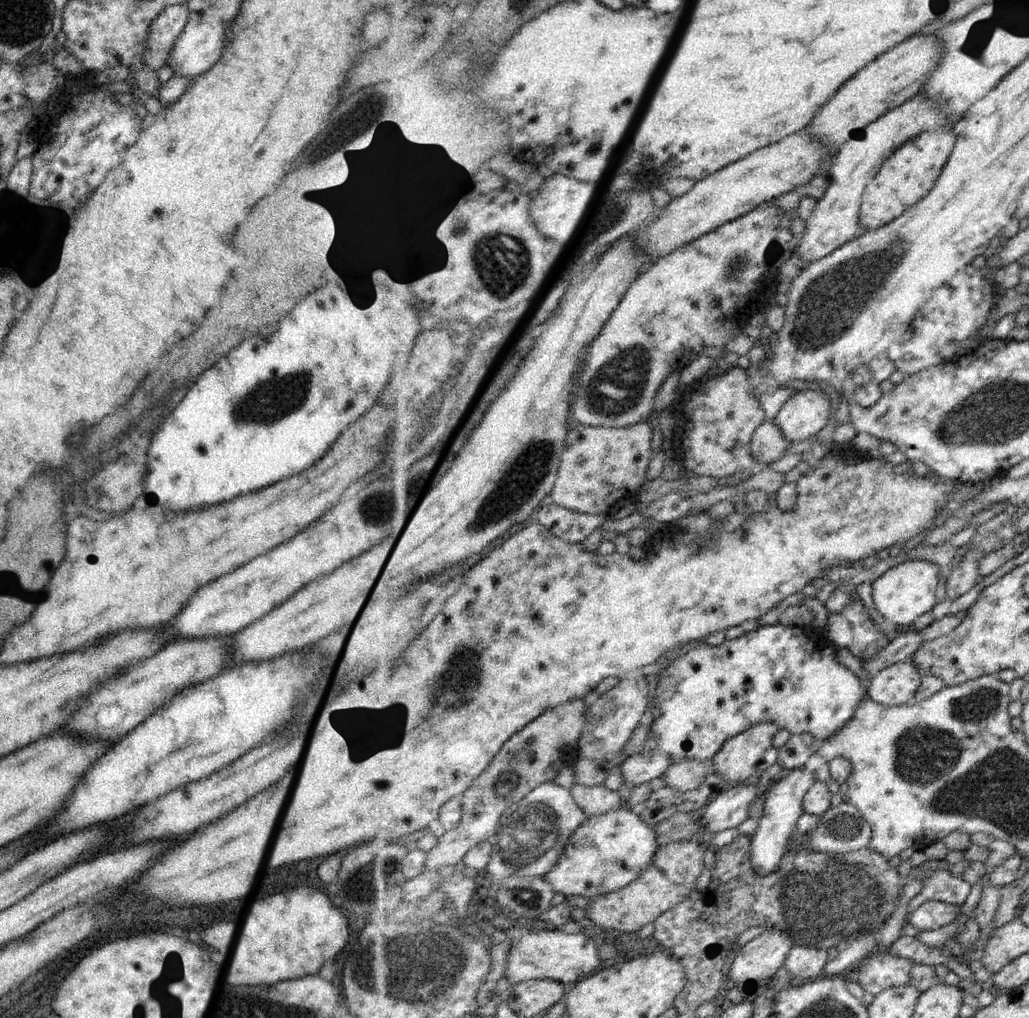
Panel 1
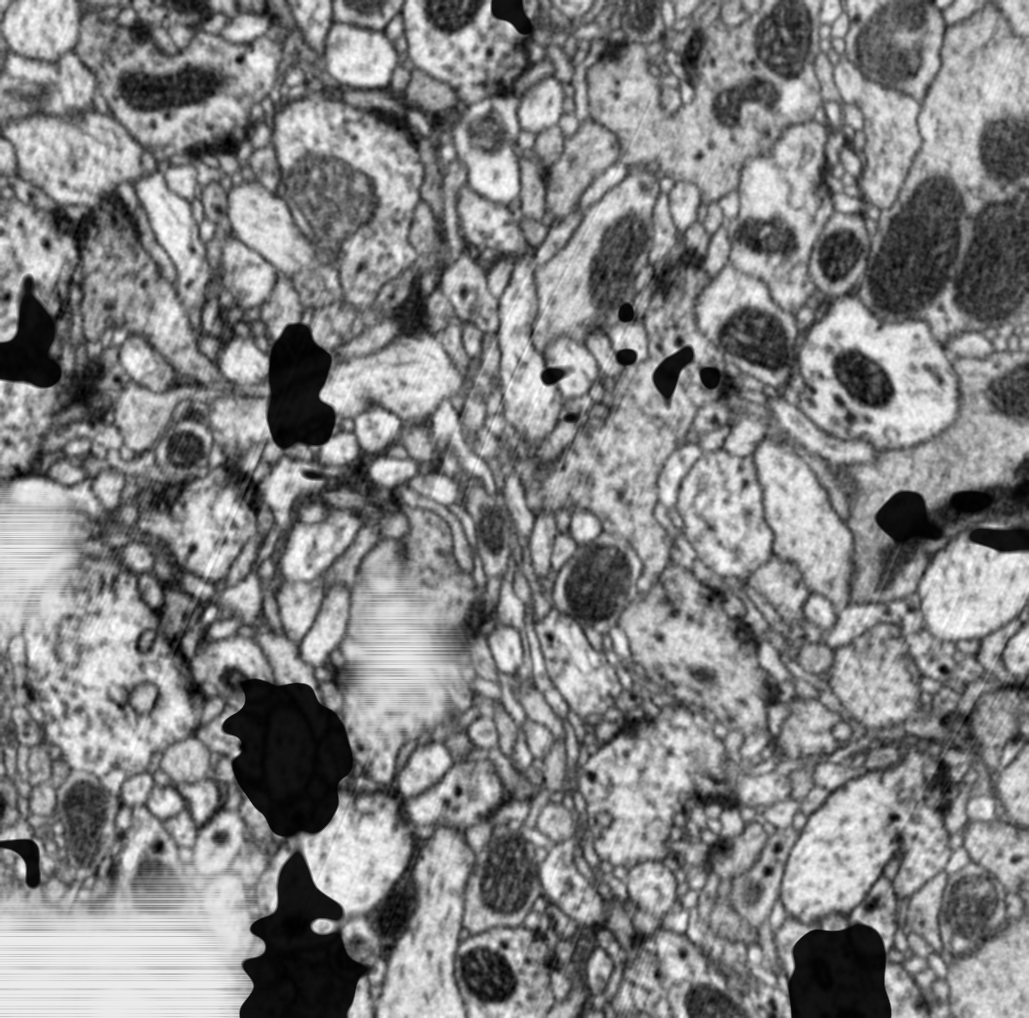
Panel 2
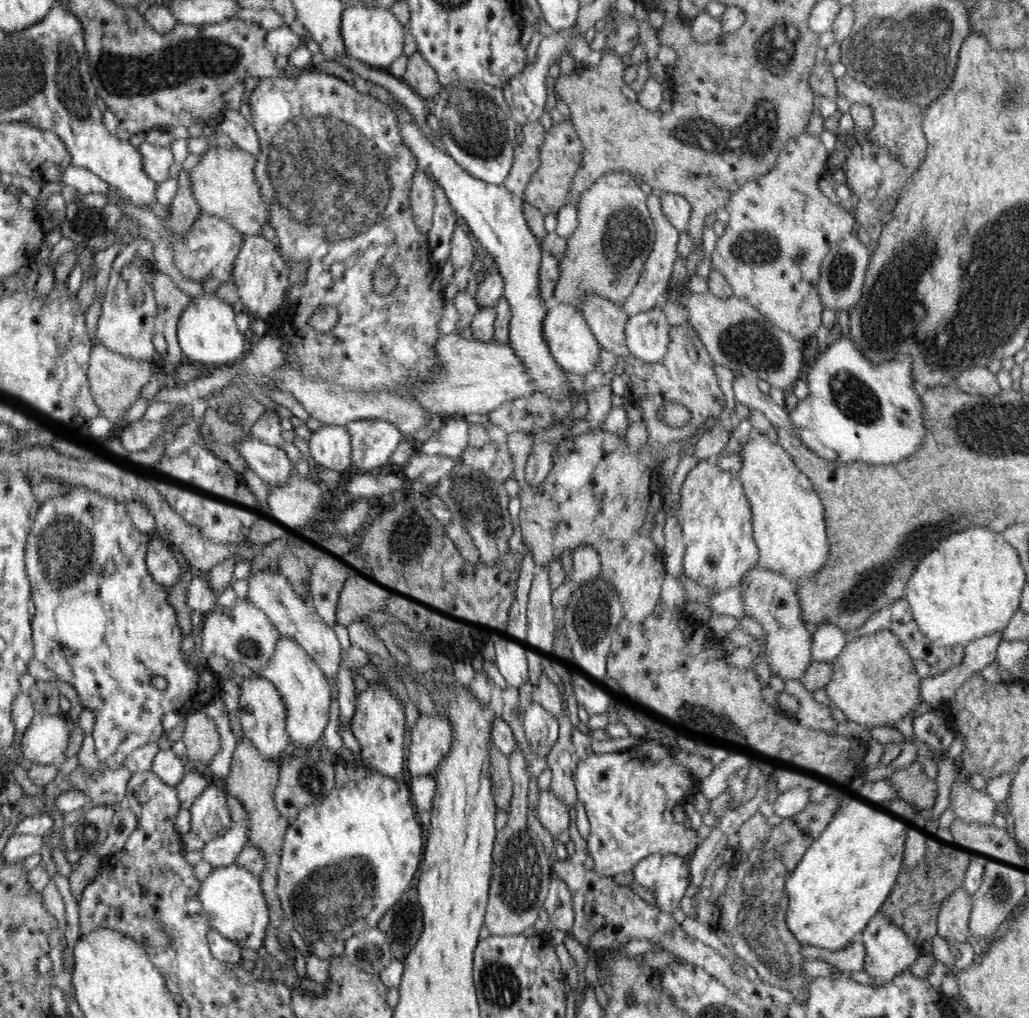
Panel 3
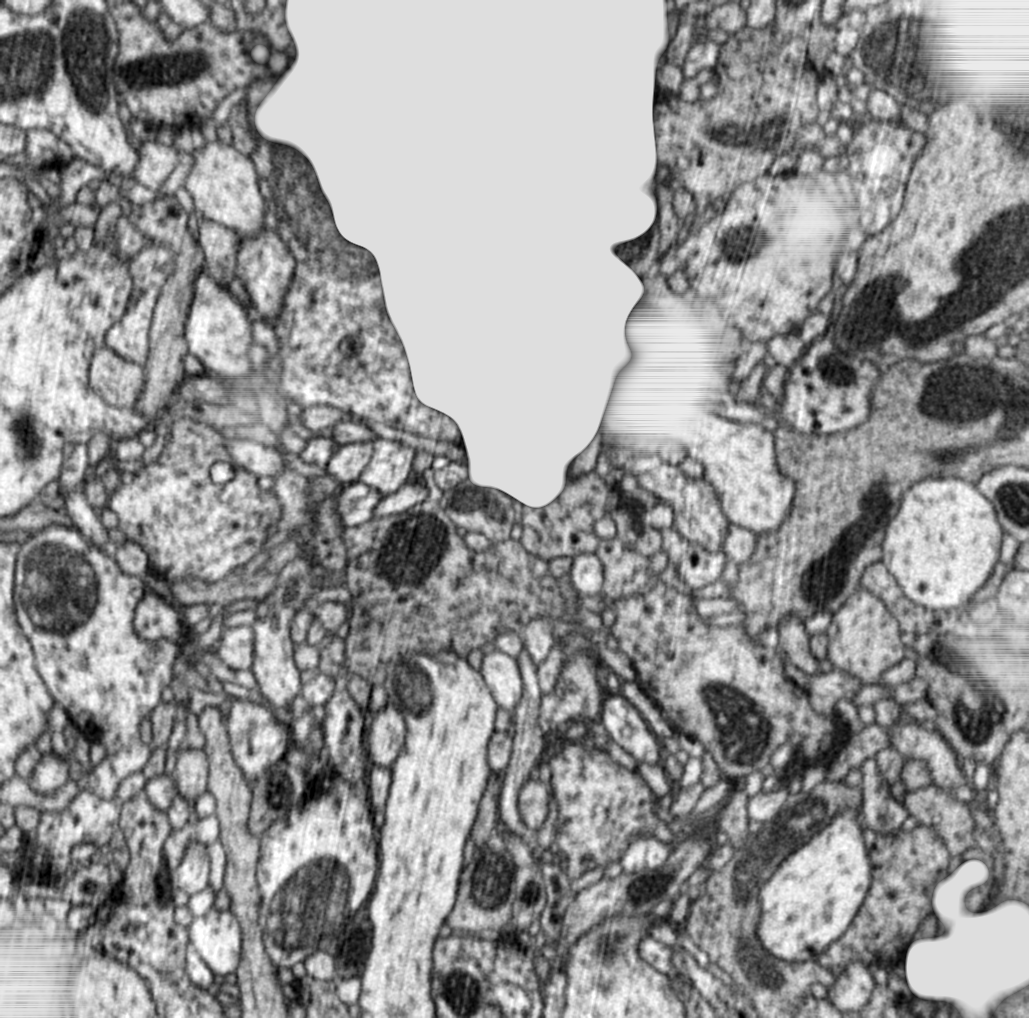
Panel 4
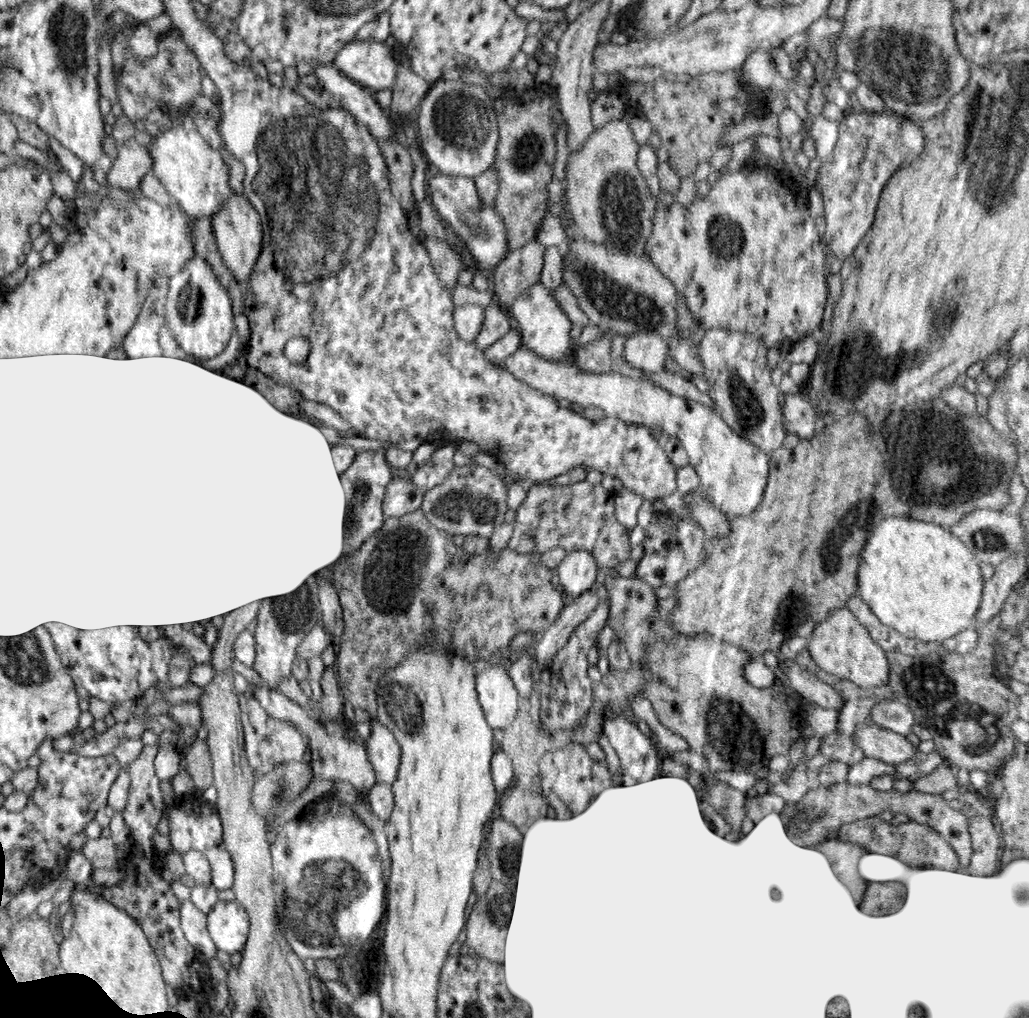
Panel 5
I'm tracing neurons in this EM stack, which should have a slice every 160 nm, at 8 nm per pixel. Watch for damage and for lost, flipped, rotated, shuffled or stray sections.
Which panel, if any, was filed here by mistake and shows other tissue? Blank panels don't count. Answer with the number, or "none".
1

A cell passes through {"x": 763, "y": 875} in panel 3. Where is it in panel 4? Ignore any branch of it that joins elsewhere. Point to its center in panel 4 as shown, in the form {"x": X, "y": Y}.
{"x": 723, "y": 920}

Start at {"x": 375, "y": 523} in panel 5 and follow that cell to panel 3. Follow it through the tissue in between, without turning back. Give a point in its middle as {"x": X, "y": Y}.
{"x": 374, "y": 441}

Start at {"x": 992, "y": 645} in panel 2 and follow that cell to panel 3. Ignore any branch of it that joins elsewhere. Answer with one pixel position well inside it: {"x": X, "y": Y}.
{"x": 1024, "y": 626}

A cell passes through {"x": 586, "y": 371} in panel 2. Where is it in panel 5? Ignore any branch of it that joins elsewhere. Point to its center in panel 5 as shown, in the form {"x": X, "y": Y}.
{"x": 546, "y": 330}

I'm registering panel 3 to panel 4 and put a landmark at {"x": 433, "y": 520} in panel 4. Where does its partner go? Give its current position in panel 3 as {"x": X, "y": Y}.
{"x": 421, "y": 516}

